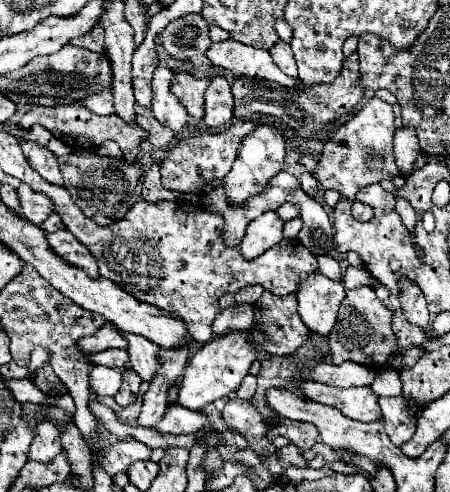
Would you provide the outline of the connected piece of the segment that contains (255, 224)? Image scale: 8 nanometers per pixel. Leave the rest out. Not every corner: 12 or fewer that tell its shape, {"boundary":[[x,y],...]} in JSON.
{"boundary":[[274,211],[246,227],[240,253],[248,261],[282,241],[284,223]]}

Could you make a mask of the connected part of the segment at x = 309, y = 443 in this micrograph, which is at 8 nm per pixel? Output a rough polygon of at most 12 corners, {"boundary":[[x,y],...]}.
{"boundary":[[290,421],[270,429],[272,445],[314,447],[318,429],[312,423]]}

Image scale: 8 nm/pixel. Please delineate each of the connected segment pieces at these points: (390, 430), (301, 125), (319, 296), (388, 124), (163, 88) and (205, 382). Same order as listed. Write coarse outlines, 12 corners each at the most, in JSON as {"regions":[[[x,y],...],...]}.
{"regions":[[[380,397],[386,434],[397,447],[416,431],[410,399]],[[352,53],[334,83],[288,89],[236,77],[234,117],[278,117],[316,137],[364,97]],[[312,273],[298,289],[304,325],[328,337],[344,285]],[[372,97],[308,161],[354,199],[400,175],[392,105]],[[158,61],[152,75],[152,113],[174,133],[188,113],[168,89],[172,71]],[[246,331],[188,361],[178,403],[196,411],[238,391],[258,349]]]}

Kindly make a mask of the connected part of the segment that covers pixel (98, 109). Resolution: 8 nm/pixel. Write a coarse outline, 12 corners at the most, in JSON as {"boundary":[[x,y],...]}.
{"boundary":[[112,91],[84,97],[84,107],[96,115],[114,115]]}

